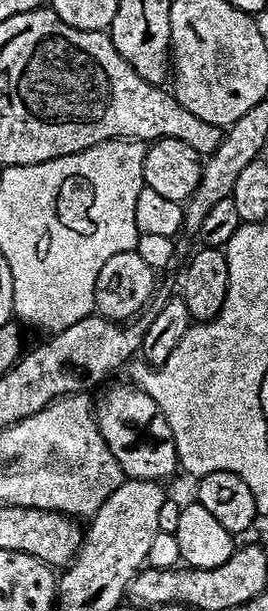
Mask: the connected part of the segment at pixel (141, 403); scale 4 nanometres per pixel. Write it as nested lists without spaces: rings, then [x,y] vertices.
[[[129,381],[126,382],[108,387],[96,398],[98,431],[100,436],[104,436],[104,444],[108,444],[112,456],[116,456],[116,464],[120,464],[126,478],[165,483],[166,478],[180,470],[172,428],[152,396]]]

